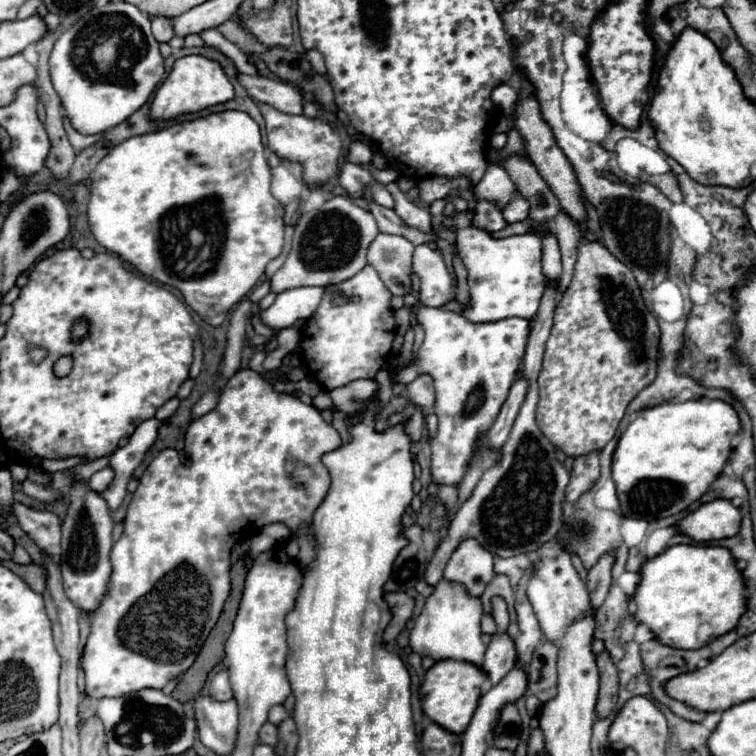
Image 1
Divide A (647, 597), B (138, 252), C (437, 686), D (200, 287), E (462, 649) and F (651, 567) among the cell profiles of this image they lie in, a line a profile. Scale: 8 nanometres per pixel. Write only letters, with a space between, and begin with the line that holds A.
A F
B D
C
E

